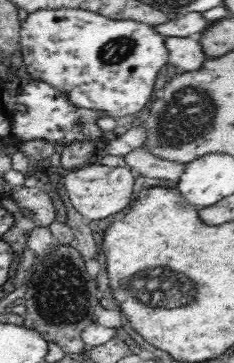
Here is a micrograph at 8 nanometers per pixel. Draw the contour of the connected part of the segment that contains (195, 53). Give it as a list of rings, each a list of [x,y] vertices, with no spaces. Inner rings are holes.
[[[166,38],[165,46],[167,47],[169,63],[183,70],[195,70],[201,68],[205,62],[203,50],[199,42],[193,38]]]

